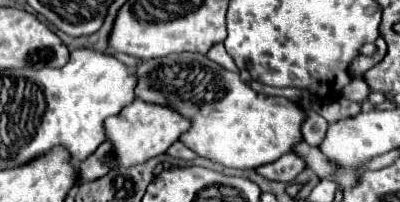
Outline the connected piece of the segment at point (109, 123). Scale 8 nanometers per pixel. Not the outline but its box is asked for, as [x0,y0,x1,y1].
[105,99,191,167]

